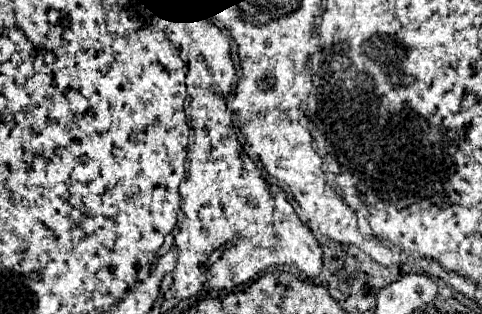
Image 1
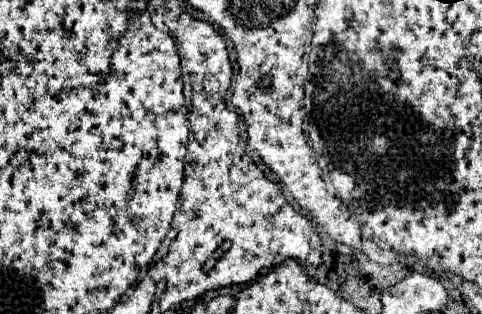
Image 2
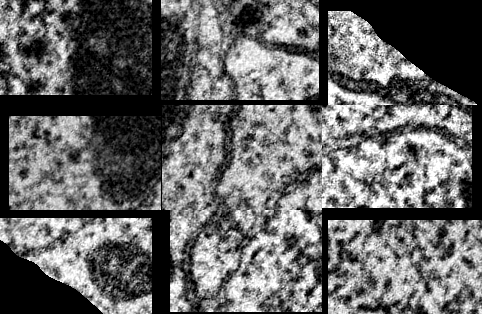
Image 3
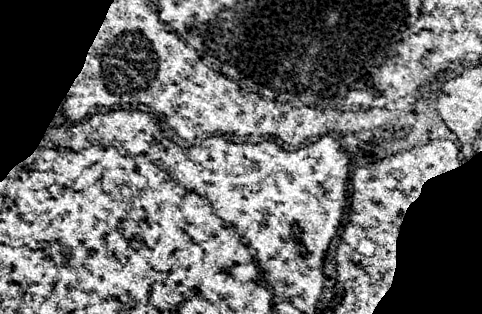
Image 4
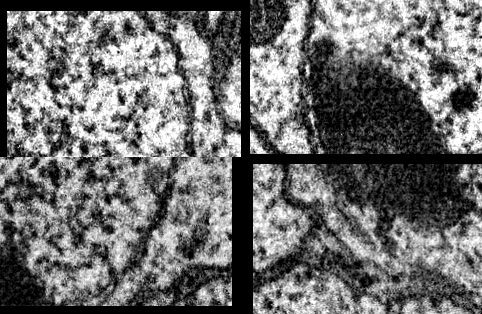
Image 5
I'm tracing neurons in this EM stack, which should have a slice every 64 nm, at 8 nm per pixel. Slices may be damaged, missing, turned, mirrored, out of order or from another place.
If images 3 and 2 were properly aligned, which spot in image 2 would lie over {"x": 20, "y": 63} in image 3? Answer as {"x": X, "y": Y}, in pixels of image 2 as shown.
{"x": 456, "y": 80}

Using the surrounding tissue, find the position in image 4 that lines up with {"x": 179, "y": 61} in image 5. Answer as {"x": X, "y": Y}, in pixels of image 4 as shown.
{"x": 114, "y": 148}

